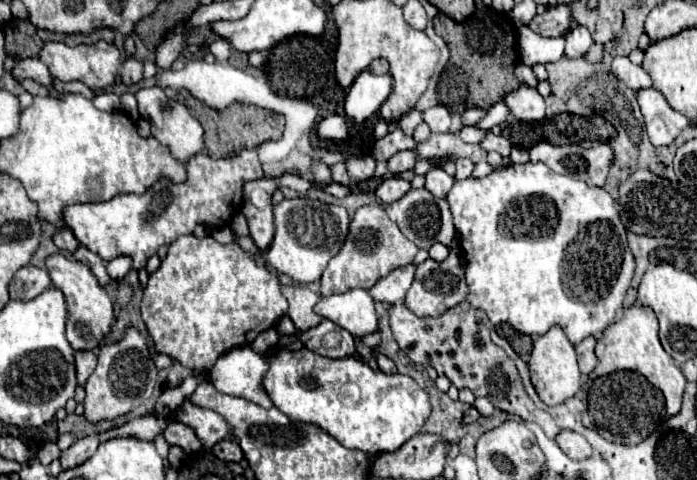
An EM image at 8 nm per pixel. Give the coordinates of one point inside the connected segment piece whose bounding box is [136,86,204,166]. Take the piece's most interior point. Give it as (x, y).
(172, 124)

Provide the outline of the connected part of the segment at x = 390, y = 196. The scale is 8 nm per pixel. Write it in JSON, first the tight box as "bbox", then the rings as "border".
{"bbox":[374,178,410,204],"border":[[[388,178],[388,180],[384,180],[384,182],[376,188],[374,194],[376,194],[384,204],[390,204],[390,202],[402,198],[408,190],[410,190],[410,182],[400,180],[400,178]]]}

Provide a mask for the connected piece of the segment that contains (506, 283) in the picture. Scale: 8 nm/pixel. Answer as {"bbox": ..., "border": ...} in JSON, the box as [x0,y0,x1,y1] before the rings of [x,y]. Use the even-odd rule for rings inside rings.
{"bbox":[448,162,634,344],"border":[[[526,162],[526,164],[516,164],[504,170],[496,170],[484,178],[466,178],[466,180],[454,180],[452,190],[448,192],[448,204],[454,216],[454,226],[458,232],[458,240],[460,240],[460,250],[464,254],[464,262],[466,262],[466,284],[468,284],[468,296],[466,300],[472,304],[472,308],[482,310],[488,314],[492,324],[510,324],[514,330],[528,334],[528,336],[542,336],[546,334],[552,326],[560,326],[564,330],[564,334],[568,336],[570,344],[580,344],[584,338],[588,336],[598,336],[604,332],[604,328],[608,328],[608,324],[614,324],[620,310],[622,310],[622,302],[624,302],[624,294],[630,286],[632,280],[632,268],[634,268],[634,258],[628,252],[628,244],[626,244],[626,228],[620,220],[620,214],[616,210],[616,204],[612,200],[612,196],[606,192],[604,188],[590,188],[586,182],[574,180],[570,176],[564,174],[556,174],[552,172],[546,164],[538,162]],[[592,226],[600,226],[600,238],[592,236]],[[628,254],[628,276],[624,276],[624,282],[620,280],[622,274],[622,264],[624,264],[624,256]]]}

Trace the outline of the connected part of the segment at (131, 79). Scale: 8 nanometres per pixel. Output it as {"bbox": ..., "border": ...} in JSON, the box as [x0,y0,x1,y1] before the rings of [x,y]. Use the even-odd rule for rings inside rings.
{"bbox":[122,58,142,86],"border":[[[128,58],[124,64],[122,64],[122,82],[126,86],[132,86],[132,84],[138,84],[142,80],[142,62],[134,60],[134,58]]]}

